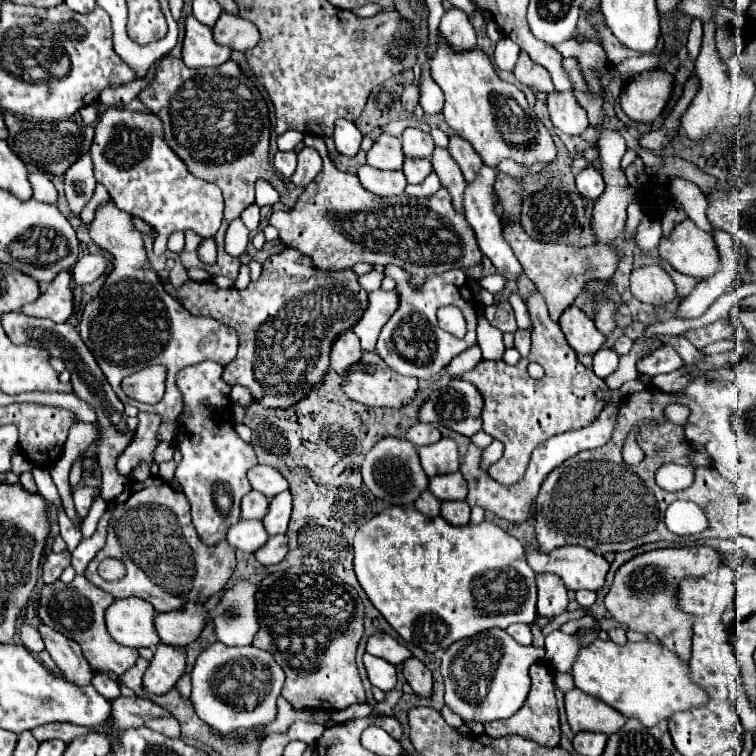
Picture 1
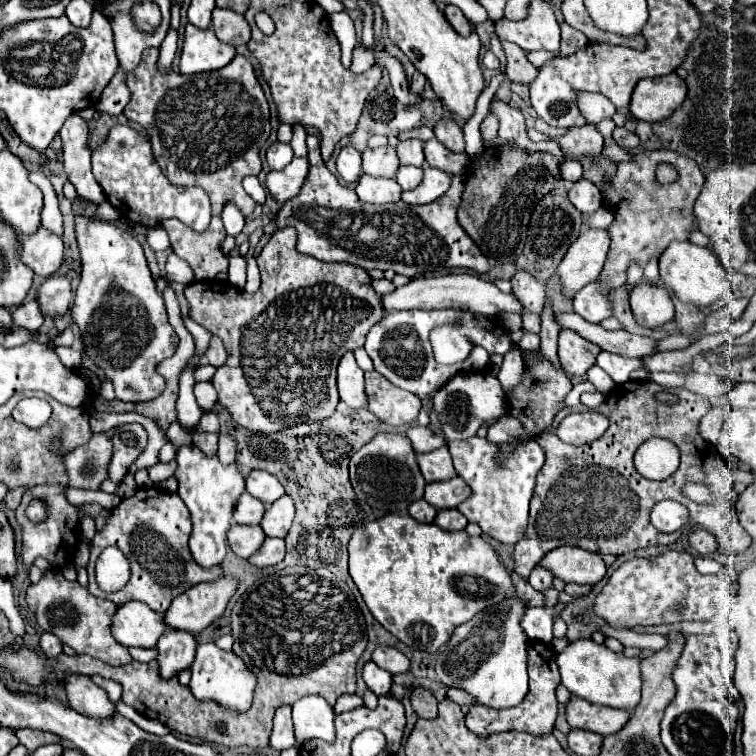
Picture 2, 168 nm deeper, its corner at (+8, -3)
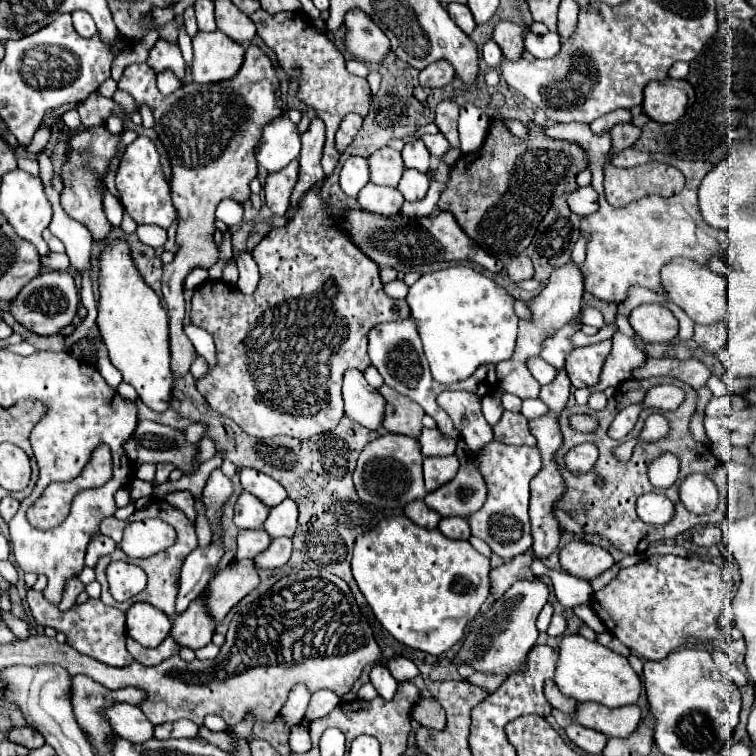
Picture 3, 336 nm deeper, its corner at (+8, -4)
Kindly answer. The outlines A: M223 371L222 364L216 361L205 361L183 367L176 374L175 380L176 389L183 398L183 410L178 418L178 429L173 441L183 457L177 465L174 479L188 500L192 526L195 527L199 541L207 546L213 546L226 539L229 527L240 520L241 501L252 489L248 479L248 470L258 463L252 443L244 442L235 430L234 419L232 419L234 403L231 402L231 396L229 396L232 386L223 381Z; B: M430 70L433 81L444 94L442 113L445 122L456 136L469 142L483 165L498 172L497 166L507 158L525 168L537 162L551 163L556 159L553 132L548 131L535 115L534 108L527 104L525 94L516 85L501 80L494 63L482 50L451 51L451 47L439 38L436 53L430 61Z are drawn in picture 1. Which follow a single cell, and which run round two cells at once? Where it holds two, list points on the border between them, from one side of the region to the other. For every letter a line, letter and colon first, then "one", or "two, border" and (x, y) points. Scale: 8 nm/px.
A: one
B: one

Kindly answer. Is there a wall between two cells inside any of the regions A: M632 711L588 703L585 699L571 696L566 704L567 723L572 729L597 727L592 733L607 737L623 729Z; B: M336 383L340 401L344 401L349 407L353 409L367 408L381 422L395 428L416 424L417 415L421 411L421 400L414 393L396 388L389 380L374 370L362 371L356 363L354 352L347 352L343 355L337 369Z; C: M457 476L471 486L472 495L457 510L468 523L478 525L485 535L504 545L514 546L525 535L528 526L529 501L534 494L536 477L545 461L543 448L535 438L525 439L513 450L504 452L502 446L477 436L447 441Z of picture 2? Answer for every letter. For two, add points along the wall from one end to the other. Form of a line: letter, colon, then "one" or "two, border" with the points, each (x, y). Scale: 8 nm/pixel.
A: one
B: two, border (364, 372), (363, 382), (367, 407)
C: one

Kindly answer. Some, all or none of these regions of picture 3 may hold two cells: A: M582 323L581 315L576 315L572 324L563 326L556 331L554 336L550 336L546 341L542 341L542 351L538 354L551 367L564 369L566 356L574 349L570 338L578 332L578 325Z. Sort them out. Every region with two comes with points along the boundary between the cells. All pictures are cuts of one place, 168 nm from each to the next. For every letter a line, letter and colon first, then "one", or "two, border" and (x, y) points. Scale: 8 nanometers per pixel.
A: one

